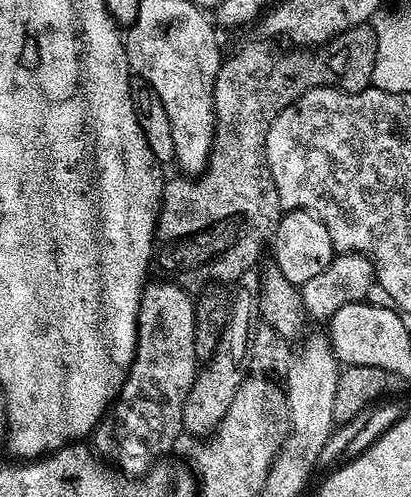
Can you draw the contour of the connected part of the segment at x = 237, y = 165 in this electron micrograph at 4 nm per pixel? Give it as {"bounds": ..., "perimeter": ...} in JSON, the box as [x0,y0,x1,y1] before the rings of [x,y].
{"bounds":[153,24,377,292],"perimeter":[[[364,24],[351,27],[347,31],[341,32],[335,38],[331,38],[327,42],[323,42],[319,45],[313,45],[310,48],[284,49],[284,54],[279,50],[270,50],[270,48],[266,46],[268,43],[266,41],[263,42],[251,42],[248,46],[241,47],[232,58],[224,57],[219,63],[219,71],[215,77],[215,87],[213,88],[215,139],[213,140],[211,155],[207,161],[207,167],[203,169],[203,173],[196,178],[191,176],[178,176],[179,178],[168,177],[163,183],[163,195],[161,196],[159,215],[157,216],[157,224],[155,225],[153,258],[157,266],[160,266],[160,268],[167,273],[164,275],[166,275],[170,281],[176,282],[178,286],[184,286],[184,288],[192,292],[198,292],[212,284],[238,283],[240,279],[242,279],[243,273],[256,265],[254,262],[258,260],[262,252],[264,254],[265,249],[271,241],[272,234],[275,233],[275,229],[281,217],[281,207],[279,205],[279,197],[277,196],[277,188],[273,184],[273,176],[267,167],[265,140],[267,139],[267,133],[276,116],[289,104],[293,104],[295,99],[301,97],[306,90],[312,90],[318,86],[335,86],[339,90],[344,90],[350,94],[353,92],[361,92],[371,86],[373,64],[377,56],[377,36],[370,25]]]}

